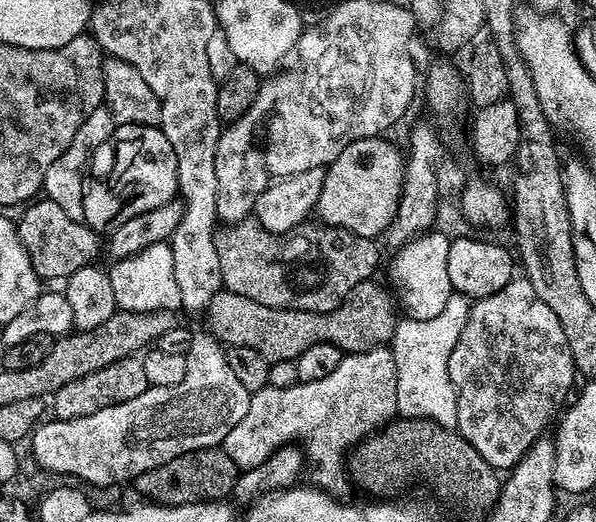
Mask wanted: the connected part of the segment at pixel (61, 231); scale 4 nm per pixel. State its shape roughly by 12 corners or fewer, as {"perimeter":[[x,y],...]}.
{"perimeter":[[36,199],[18,217],[41,279],[67,279],[102,253],[96,230]]}

